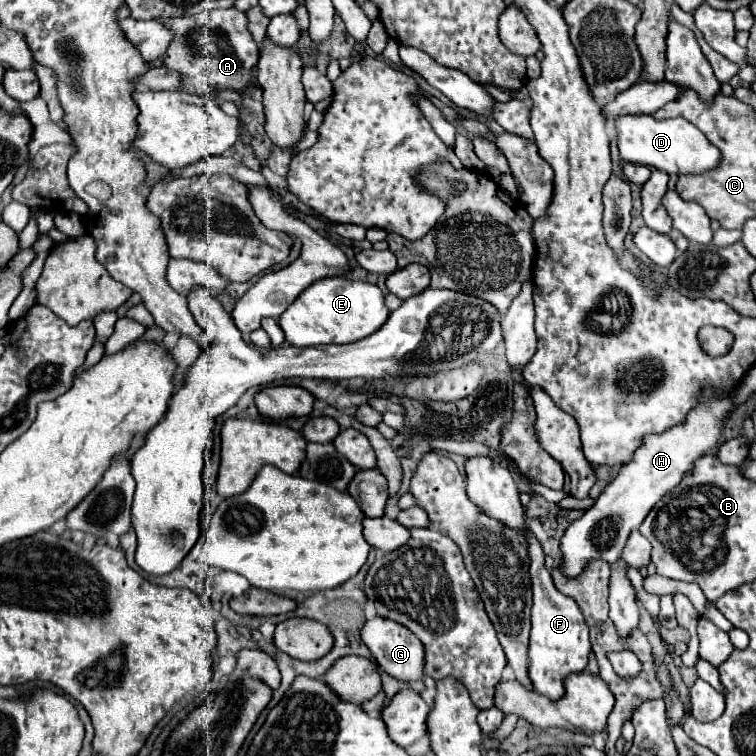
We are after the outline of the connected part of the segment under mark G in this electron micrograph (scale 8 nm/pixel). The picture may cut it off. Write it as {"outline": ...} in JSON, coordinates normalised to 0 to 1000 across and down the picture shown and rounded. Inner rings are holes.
{"outline":[[[497,813],[495,819],[484,821],[484,827],[479,829],[479,848],[487,853],[487,858],[497,869],[497,877],[503,880],[503,885],[508,885],[516,896],[534,901],[534,903],[561,898],[561,888],[558,888],[558,882],[563,880],[561,856],[556,851],[556,845],[537,829]]]}

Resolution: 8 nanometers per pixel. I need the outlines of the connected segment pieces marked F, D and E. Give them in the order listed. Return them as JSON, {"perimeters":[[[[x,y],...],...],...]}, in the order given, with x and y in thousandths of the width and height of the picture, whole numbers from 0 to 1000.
{"perimeters":[[[[698,702],[696,716],[701,721],[701,766],[704,766],[704,782],[706,782],[706,800],[704,800],[704,835],[701,835],[701,880],[698,890],[706,903],[706,911],[725,922],[728,927],[743,925],[743,917],[749,917],[746,898],[754,890],[767,890],[778,880],[780,866],[780,848],[778,848],[778,829],[772,824],[772,816],[759,798],[759,792],[743,787],[728,763],[728,755],[720,750],[720,731],[706,708]]],[[[828,152],[815,157],[815,171],[820,208],[828,216],[857,218],[878,229],[894,231],[929,231],[934,226],[947,224],[955,210],[950,194],[944,194],[923,168],[899,155],[868,160],[860,152]]],[[[431,366],[423,369],[418,374],[413,374],[370,419],[370,433],[378,440],[378,451],[384,456],[392,459],[410,459],[410,456],[421,456],[421,454],[442,454],[442,456],[458,456],[458,454],[468,454],[476,451],[479,446],[492,443],[495,438],[500,438],[508,425],[513,422],[516,411],[508,403],[508,390],[505,385],[492,377],[492,374],[481,374],[481,372],[463,372],[458,366]]]]}

